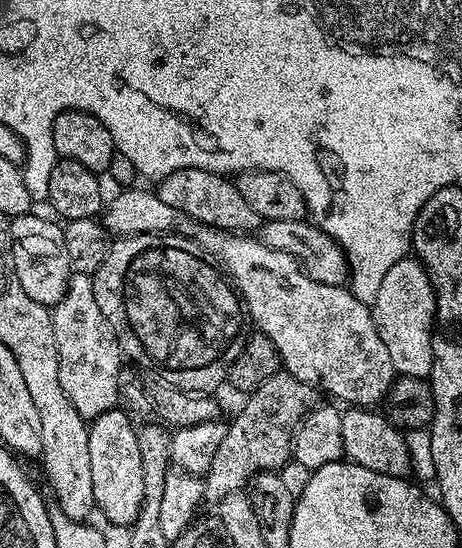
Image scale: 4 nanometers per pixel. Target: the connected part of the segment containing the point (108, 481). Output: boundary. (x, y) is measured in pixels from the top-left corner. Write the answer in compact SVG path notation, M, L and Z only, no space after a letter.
M119 406L110 408L109 410L105 410L105 414L101 414L96 420L90 421L87 430L87 433L89 434L89 466L93 473L93 498L95 499L95 507L98 515L100 517L103 515L111 524L126 524L126 526L131 526L138 518L139 511L142 508L142 500L145 498L144 471L142 470L141 451L138 445L137 424L134 424L121 409L122 407Z

